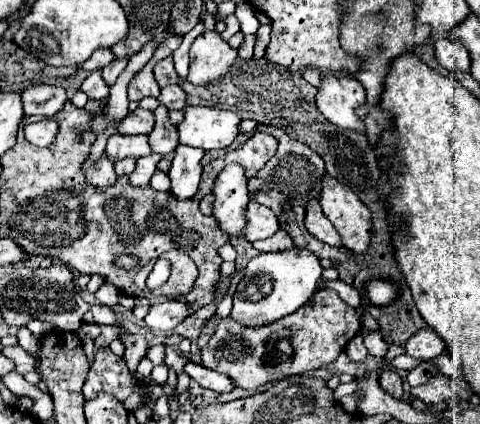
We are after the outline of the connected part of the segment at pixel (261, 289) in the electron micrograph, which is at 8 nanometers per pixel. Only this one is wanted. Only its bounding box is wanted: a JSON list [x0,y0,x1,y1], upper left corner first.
[231,247,323,327]

